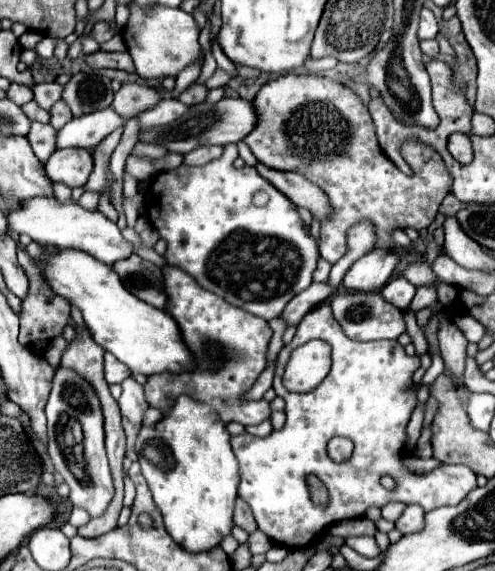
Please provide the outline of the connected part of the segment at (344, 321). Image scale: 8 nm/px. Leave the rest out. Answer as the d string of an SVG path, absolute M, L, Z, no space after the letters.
M339 291L333 295L331 309L345 335L355 341L373 341L373 339L397 339L405 333L403 311L387 303L381 293L357 293L357 291Z

